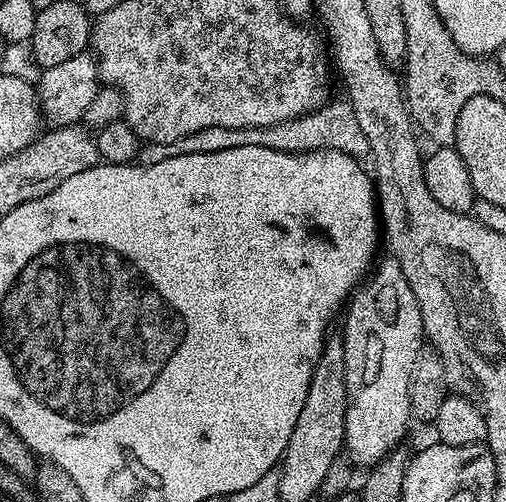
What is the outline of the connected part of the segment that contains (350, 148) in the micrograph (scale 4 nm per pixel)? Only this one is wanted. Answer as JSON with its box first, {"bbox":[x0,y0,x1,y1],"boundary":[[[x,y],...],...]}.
{"bbox":[137,100,370,165],"boundary":[[[348,100],[323,105],[321,108],[307,112],[301,118],[289,118],[286,122],[278,122],[275,126],[260,128],[200,128],[200,132],[192,132],[192,136],[184,136],[171,142],[147,142],[139,145],[137,165],[160,164],[160,160],[168,160],[181,154],[203,154],[204,152],[224,152],[232,148],[259,146],[272,148],[289,154],[309,154],[311,150],[339,150],[359,160],[369,159],[370,145],[368,136],[360,128],[356,120],[356,112],[352,112],[352,104]]]}

